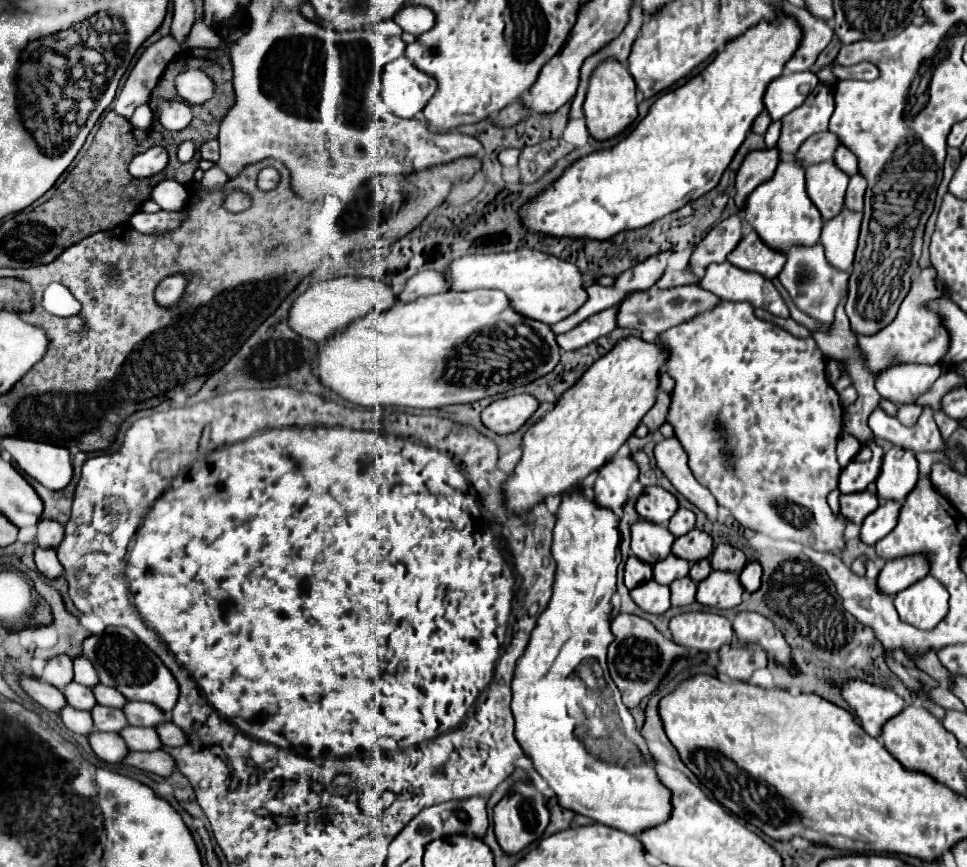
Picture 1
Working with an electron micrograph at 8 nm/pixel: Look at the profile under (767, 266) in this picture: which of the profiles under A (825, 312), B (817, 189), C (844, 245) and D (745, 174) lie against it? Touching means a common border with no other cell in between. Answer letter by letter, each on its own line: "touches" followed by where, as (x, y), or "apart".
A: touches (783, 264)
B: apart
C: apart
D: apart

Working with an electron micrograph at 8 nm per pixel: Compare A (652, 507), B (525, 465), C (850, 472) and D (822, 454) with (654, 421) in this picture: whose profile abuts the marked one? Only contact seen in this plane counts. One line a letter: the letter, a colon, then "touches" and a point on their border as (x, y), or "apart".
A: apart
B: touches (653, 405)
C: apart
D: touches (669, 407)

